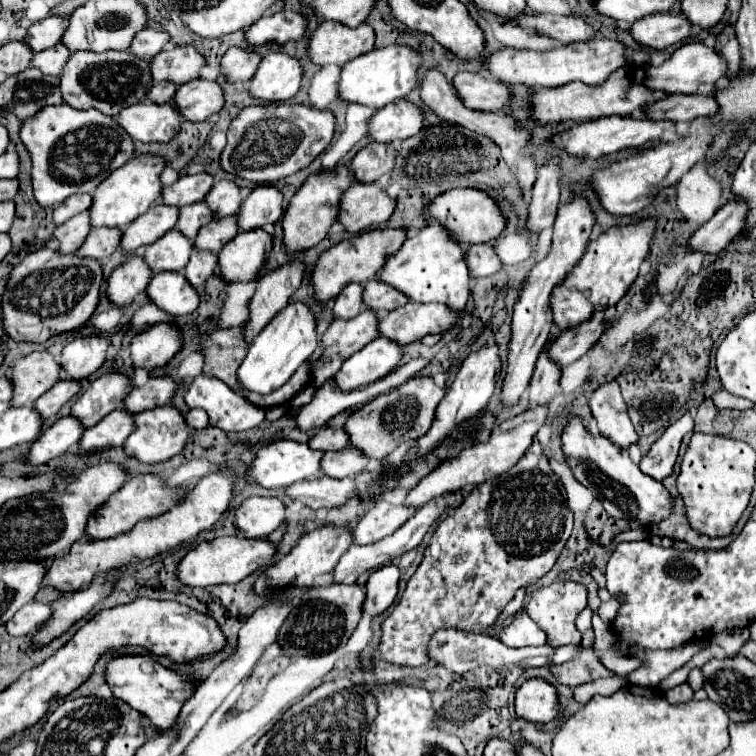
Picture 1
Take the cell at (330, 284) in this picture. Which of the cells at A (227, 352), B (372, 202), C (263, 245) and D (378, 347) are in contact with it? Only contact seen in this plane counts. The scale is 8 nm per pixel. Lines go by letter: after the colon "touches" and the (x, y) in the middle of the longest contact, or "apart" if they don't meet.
A: apart
B: touches (371, 229)
C: apart
D: apart

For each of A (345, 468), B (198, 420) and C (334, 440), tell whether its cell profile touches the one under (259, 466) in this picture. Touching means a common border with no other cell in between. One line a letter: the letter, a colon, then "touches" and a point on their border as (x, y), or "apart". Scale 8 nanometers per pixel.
A: touches (320, 463)
B: apart
C: touches (314, 448)

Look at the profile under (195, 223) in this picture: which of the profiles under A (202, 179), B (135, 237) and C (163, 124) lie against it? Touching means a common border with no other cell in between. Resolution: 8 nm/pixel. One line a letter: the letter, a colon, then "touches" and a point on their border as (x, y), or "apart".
A: touches (191, 204)
B: touches (177, 218)
C: apart

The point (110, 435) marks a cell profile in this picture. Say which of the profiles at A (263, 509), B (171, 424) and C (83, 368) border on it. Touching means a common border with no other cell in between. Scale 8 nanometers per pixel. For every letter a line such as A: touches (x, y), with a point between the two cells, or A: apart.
A: apart
B: touches (131, 431)
C: apart

